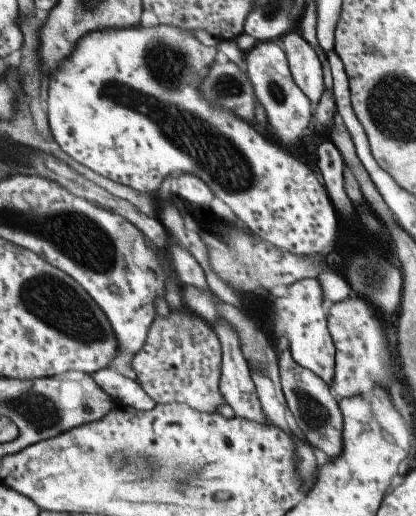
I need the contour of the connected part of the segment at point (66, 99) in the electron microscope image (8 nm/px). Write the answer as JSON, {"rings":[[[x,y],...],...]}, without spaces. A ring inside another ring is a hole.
{"rings":[[[161,23],[151,28],[130,27],[129,29],[95,31],[88,34],[78,42],[75,52],[62,64],[60,69],[49,76],[47,118],[54,140],[71,158],[97,174],[143,192],[155,194],[167,179],[175,181],[183,173],[196,174],[209,184],[216,196],[233,210],[237,218],[247,222],[247,226],[254,234],[269,241],[271,245],[300,256],[309,254],[312,256],[315,254],[335,255],[338,250],[335,247],[335,236],[337,236],[337,226],[339,226],[339,222],[337,222],[338,211],[344,219],[353,216],[358,221],[351,200],[348,200],[347,194],[345,194],[345,199],[341,200],[339,204],[333,202],[327,187],[325,184],[321,184],[321,180],[317,178],[317,174],[309,164],[301,162],[299,157],[291,156],[292,154],[288,150],[285,150],[281,144],[277,144],[256,124],[248,123],[234,112],[227,111],[226,108],[213,108],[214,104],[210,100],[203,102],[203,96],[199,94],[200,84],[205,77],[209,76],[211,65],[215,62],[215,56],[217,56],[216,48],[203,44],[192,32]]]}

